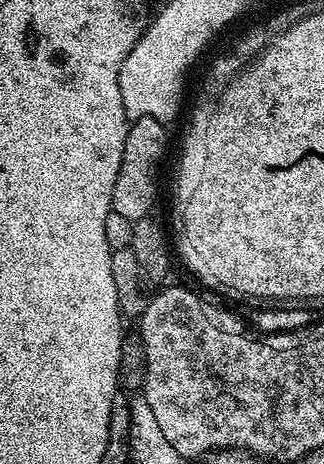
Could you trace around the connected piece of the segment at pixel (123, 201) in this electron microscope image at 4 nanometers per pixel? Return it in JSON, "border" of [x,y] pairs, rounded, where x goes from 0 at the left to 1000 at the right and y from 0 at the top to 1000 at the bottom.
{"border":[[[420,252],[392,272],[373,369],[361,369],[361,394],[349,394],[336,442],[361,463],[386,463],[386,472],[410,481],[469,466],[466,448],[491,416],[491,353],[515,330],[515,276],[506,263],[469,252]]]}

